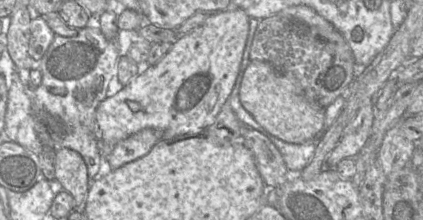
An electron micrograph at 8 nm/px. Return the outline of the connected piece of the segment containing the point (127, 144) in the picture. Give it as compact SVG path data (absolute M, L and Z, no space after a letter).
M144 128L118 141L108 155L110 167L115 170L145 156L162 138L163 135L160 131Z

